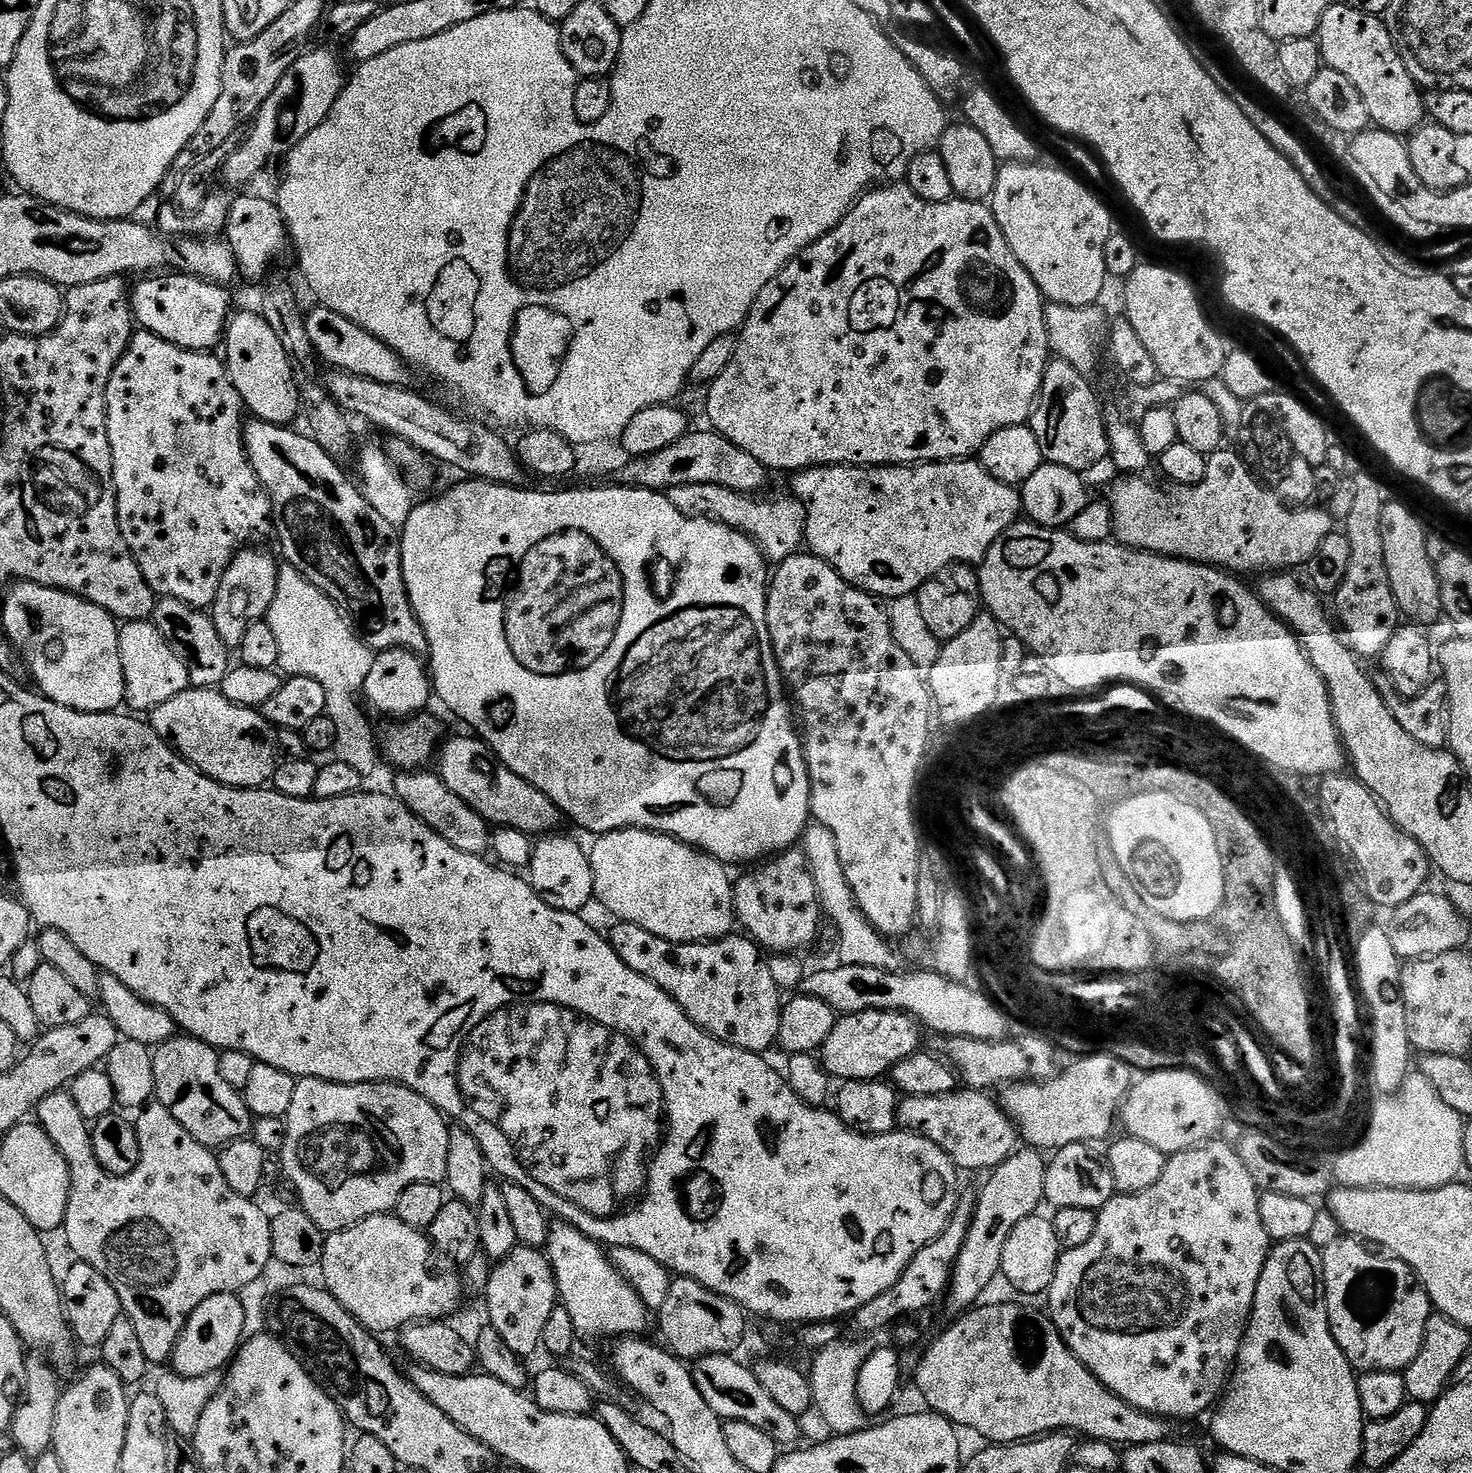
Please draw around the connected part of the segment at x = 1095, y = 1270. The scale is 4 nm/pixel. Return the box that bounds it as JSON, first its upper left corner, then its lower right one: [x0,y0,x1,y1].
[1046,1138,1270,1422]

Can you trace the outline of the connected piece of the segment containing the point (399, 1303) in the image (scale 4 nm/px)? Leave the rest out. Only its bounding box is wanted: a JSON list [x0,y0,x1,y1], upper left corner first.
[318,1214,462,1334]

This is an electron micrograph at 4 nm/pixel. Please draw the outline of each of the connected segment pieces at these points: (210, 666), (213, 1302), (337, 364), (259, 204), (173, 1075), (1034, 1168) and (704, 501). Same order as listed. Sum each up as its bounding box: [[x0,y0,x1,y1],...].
[[151,598,230,689],[171,1292,246,1378],[304,306,410,385],[226,195,290,280],[151,1034,253,1150],[946,1150,1046,1314],[667,484,806,564]]

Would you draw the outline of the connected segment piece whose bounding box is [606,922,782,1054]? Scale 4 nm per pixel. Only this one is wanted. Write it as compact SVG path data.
M623 922L613 923L612 933L606 939L612 945L614 954L630 966L642 978L654 982L706 1034L718 1038L718 1042L726 1042L735 1048L757 1054L767 1053L767 1048L778 1041L780 1029L780 1010L782 1007L782 989L774 982L774 974L770 974L770 966L765 953L761 951L755 940L747 935L729 934L723 940L705 940L703 944L679 944L666 942L666 938L658 938L658 934L650 934L650 930L642 930L642 926L634 926Z

